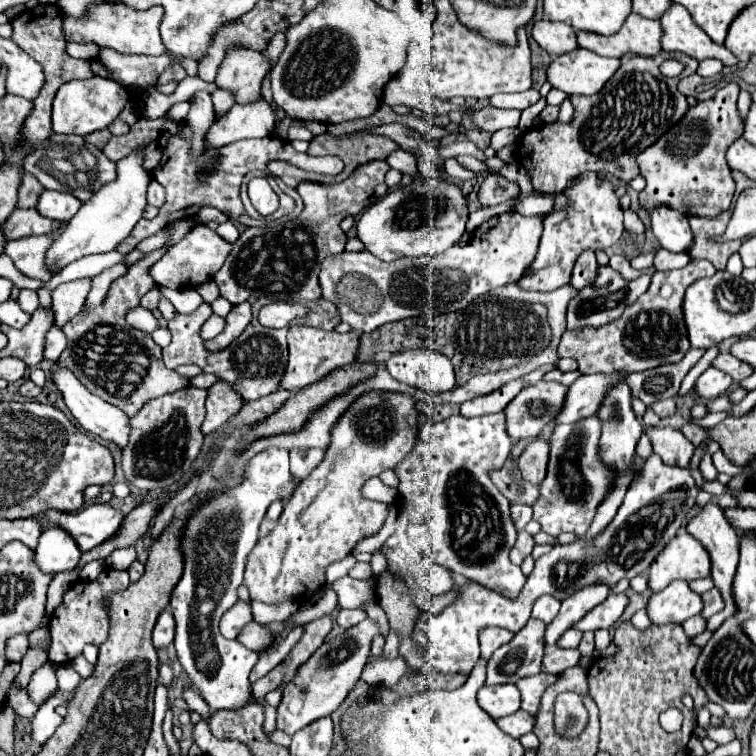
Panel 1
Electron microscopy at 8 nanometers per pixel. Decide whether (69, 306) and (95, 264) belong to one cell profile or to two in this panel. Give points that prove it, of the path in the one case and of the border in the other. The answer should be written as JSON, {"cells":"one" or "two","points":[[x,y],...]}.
{"cells":"two","points":[[51,309],[51,289],[56,289],[60,284],[68,283],[77,279],[91,279]]}

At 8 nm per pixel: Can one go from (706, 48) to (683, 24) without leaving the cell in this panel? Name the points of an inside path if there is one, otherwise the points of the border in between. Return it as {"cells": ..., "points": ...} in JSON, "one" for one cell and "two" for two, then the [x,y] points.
{"cells":"one","points":[[695,38]]}

